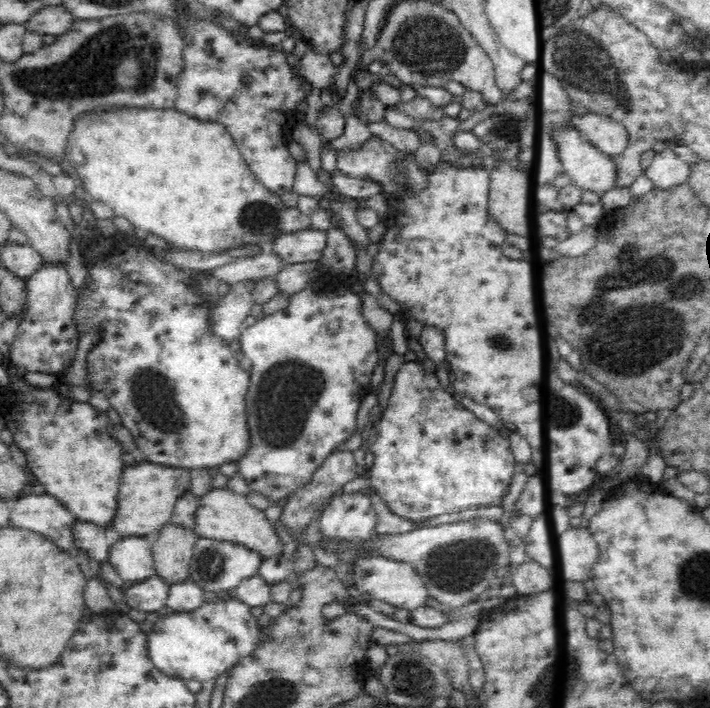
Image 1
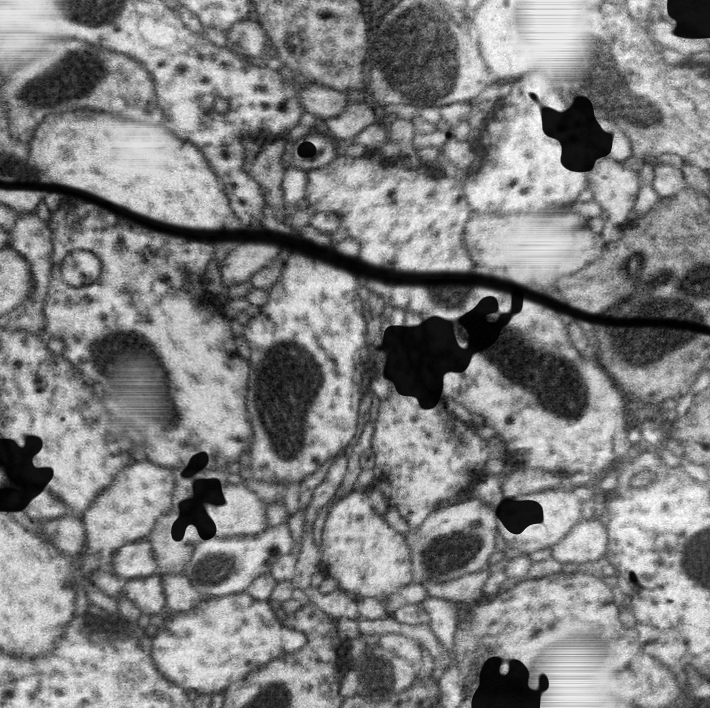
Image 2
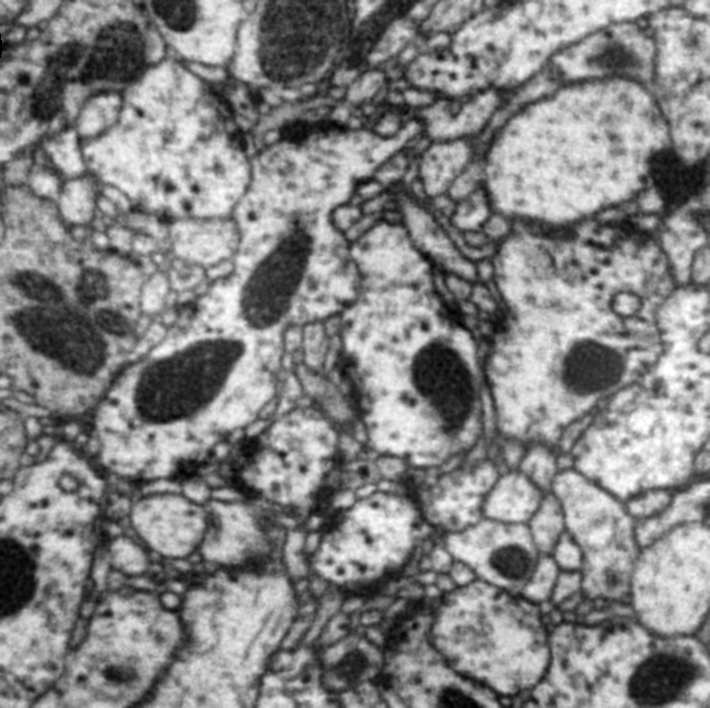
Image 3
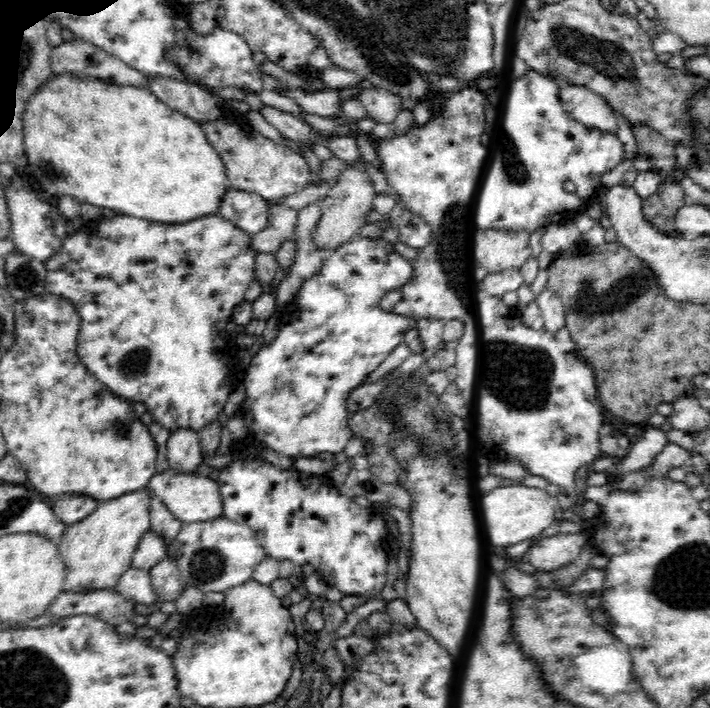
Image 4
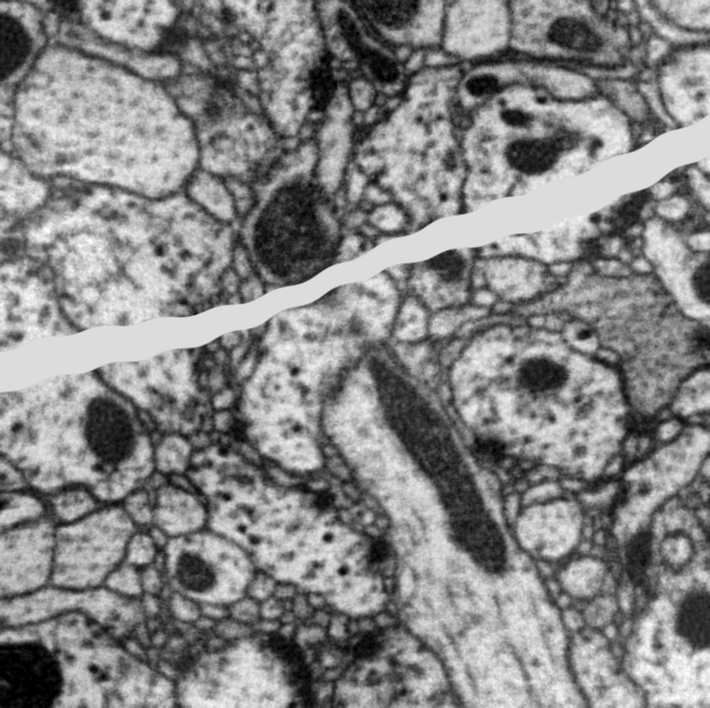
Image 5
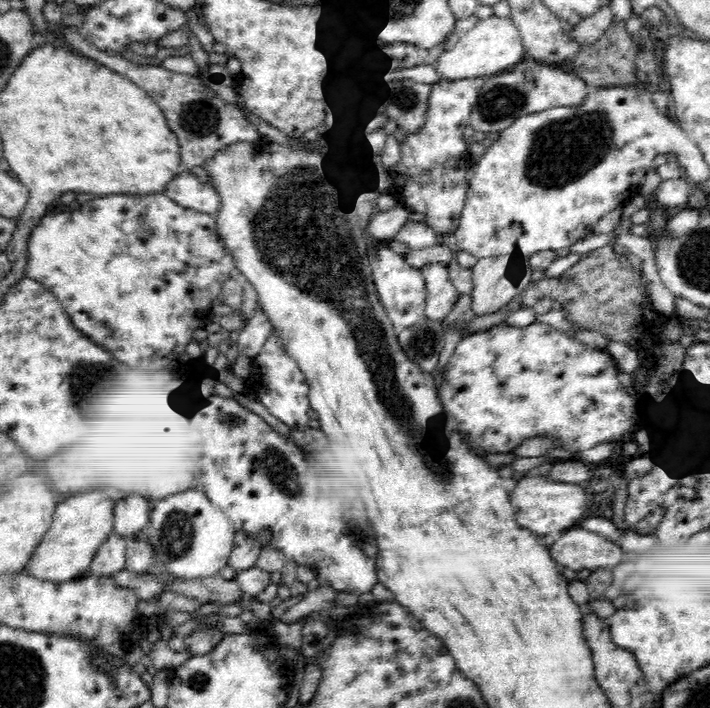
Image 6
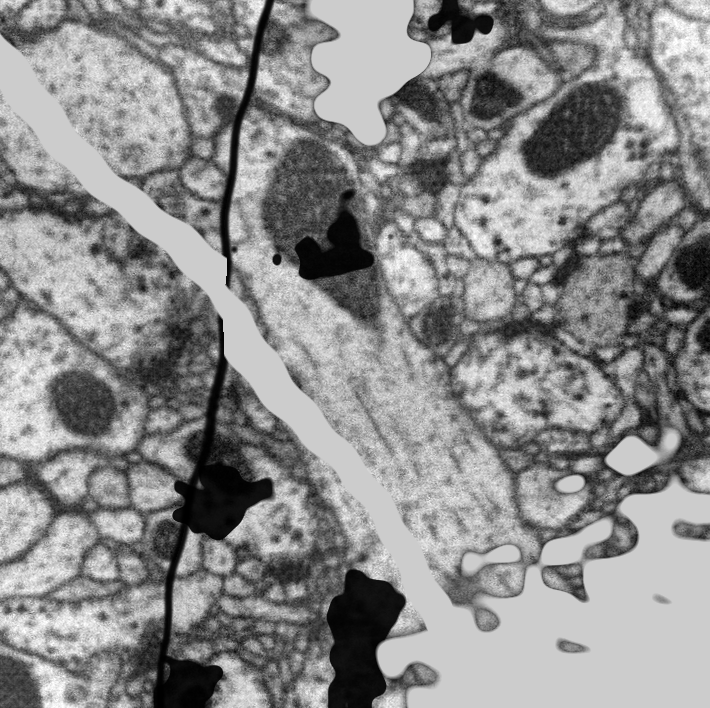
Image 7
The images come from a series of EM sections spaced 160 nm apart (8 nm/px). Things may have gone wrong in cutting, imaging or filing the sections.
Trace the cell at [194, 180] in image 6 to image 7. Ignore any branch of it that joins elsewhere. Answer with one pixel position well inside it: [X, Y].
[202, 177]

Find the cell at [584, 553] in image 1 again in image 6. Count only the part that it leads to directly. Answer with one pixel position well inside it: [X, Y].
[576, 549]

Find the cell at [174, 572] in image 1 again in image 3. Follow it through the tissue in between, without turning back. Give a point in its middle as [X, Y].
[546, 524]

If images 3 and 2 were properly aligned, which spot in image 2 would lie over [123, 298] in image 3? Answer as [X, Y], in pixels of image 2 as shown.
[589, 299]

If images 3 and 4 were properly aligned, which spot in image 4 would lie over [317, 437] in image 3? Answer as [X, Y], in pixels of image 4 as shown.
[403, 431]

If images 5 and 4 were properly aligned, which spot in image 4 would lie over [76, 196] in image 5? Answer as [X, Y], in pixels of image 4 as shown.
[90, 225]

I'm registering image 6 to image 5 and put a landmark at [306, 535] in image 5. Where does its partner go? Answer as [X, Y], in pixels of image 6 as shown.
[299, 505]

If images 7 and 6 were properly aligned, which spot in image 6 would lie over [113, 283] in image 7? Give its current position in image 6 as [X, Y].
[119, 272]

